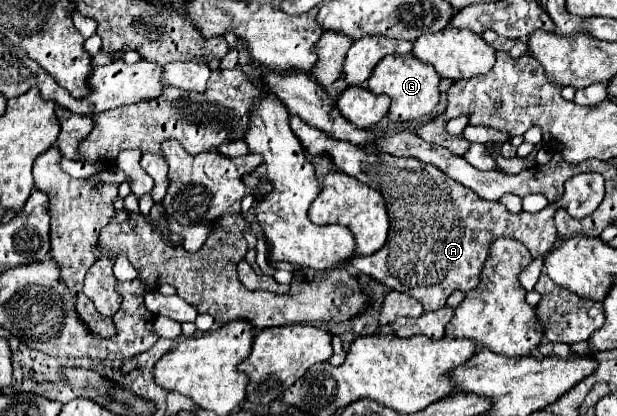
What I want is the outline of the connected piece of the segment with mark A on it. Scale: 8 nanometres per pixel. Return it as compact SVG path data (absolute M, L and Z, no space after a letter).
M291 115L291 129L309 155L331 157L339 171L377 189L385 197L391 221L385 245L369 257L351 259L349 265L395 291L415 297L423 303L425 311L445 307L445 301L453 291L467 293L477 287L483 263L489 255L489 245L497 237L521 241L533 257L543 257L557 241L553 225L557 205L547 205L547 199L541 193L525 195L523 211L513 215L501 203L481 199L471 189L443 175L443 171L419 163L417 159L367 153L353 143L331 139L297 115Z

